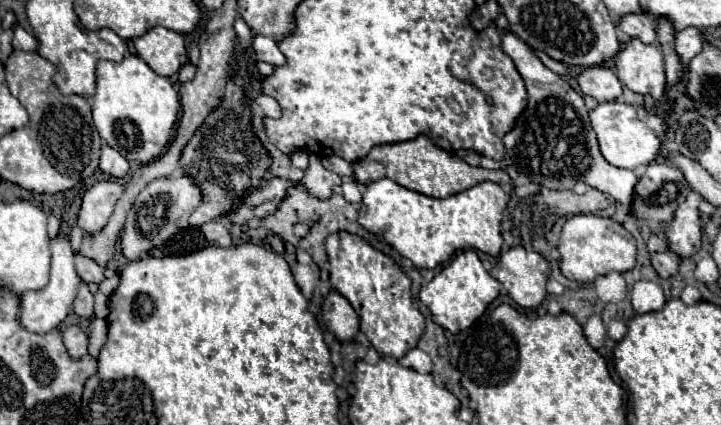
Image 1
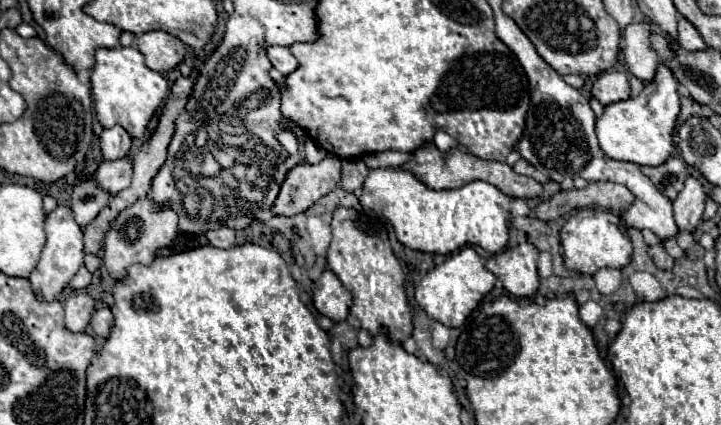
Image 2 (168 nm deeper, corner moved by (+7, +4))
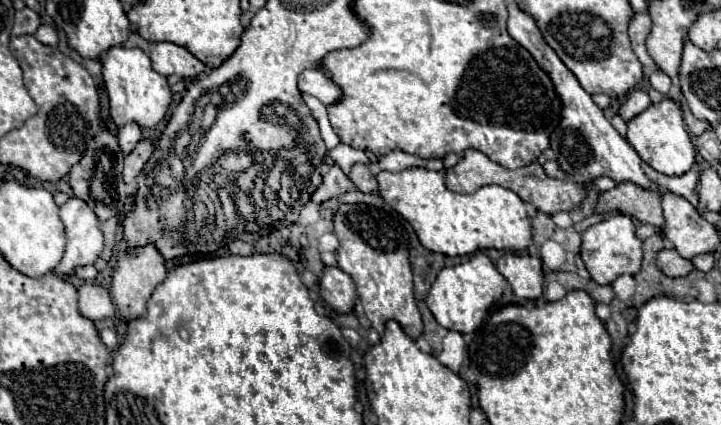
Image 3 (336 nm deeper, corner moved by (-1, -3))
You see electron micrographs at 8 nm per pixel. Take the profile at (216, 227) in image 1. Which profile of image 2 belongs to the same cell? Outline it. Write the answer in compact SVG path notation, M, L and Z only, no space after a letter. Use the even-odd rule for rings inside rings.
M217 228L217 230L207 230L205 232L207 240L211 246L217 246L217 248L231 248L235 244L235 230L233 228Z

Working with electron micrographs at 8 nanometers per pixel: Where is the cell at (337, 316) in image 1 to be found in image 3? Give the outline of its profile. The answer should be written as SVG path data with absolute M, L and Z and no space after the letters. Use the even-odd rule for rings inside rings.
M325 267L319 279L321 297L339 313L351 313L355 305L355 283L339 267Z

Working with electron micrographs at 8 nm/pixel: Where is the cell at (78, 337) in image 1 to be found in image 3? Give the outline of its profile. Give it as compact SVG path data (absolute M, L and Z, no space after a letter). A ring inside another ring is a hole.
M83 283L79 287L79 309L91 321L115 317L115 305L109 297L109 291L95 283Z

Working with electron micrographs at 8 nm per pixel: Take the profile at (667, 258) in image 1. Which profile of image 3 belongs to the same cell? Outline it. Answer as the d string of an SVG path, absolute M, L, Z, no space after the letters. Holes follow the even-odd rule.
M663 249L657 255L657 267L667 275L667 277L685 277L691 273L695 267L691 261L683 259L675 249Z

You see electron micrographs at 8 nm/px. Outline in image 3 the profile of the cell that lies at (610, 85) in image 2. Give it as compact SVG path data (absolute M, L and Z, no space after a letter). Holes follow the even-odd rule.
M635 89L635 91L631 91L631 93L627 95L627 99L621 103L619 115L621 115L625 121L629 121L629 119L633 119L633 115L639 115L639 113L645 111L645 107L649 107L649 105L651 105L649 95L647 95L645 91Z

